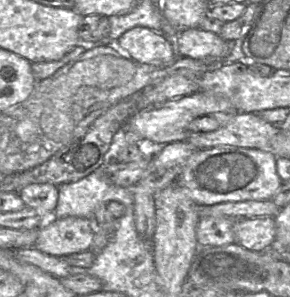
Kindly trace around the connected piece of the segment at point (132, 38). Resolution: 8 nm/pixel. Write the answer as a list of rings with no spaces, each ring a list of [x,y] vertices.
[[[144,27],[126,31],[114,46],[141,64],[161,65],[176,58],[172,44],[162,32]]]

